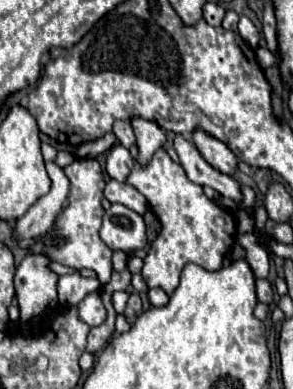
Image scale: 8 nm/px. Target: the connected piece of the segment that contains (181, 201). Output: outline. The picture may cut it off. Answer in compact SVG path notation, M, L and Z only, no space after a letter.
M159 149L153 159L147 165L135 165L127 177L127 183L133 185L137 191L141 191L147 201L151 211L157 215L157 219L161 221L161 233L157 235L157 239L151 243L151 249L145 257L145 265L143 265L143 279L147 283L149 289L153 287L161 287L167 295L171 295L181 279L181 271L187 263L195 263L207 271L219 271L223 265L223 257L229 251L229 247L235 243L235 217L231 213L227 213L225 209L221 209L217 203L213 203L205 193L203 187L197 183L191 183L183 171L183 167L179 163L173 163L171 157L165 153L165 149Z

